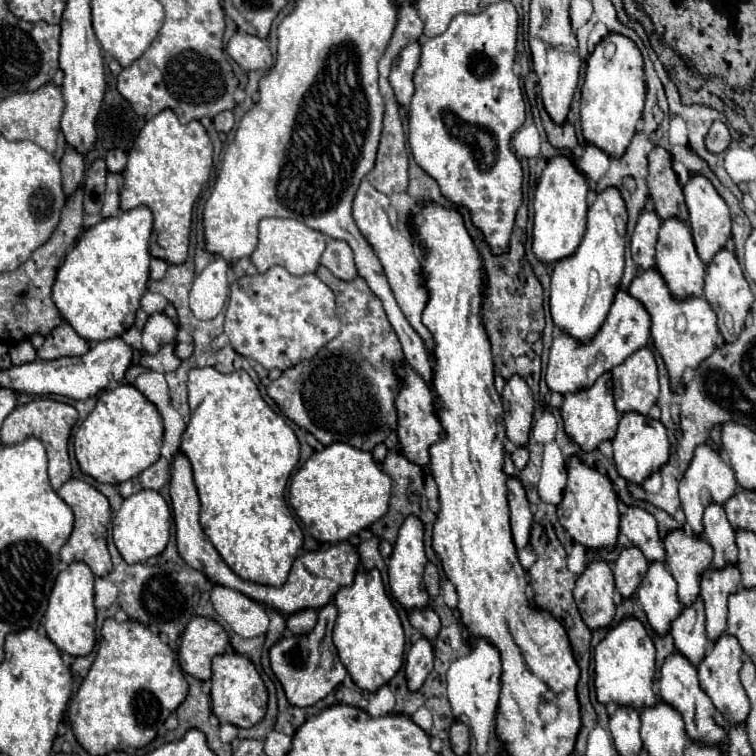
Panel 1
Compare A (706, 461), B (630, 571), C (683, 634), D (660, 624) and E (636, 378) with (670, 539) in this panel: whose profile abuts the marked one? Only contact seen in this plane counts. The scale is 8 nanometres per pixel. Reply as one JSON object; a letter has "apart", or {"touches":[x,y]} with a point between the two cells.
{"A":{"touches":[693,532]},"B":"apart","C":{"touches":[692,602]},"D":{"touches":[676,583]},"E":"apart"}

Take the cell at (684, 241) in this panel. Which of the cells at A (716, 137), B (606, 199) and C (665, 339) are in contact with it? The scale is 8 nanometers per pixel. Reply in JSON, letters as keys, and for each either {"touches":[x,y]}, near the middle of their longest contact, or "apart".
{"A":"apart","B":"apart","C":{"touches":[670,289]}}

